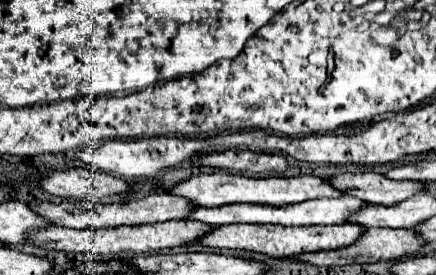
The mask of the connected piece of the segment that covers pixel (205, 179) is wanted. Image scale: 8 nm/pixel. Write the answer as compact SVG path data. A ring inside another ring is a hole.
M214 172L214 174L198 174L188 180L178 182L168 190L174 196L190 200L194 206L224 206L224 204L270 204L270 206L284 206L284 204L296 204L320 196L342 196L336 188L328 186L326 180L316 176L296 176L296 178L246 178L240 174L226 174L226 172Z

